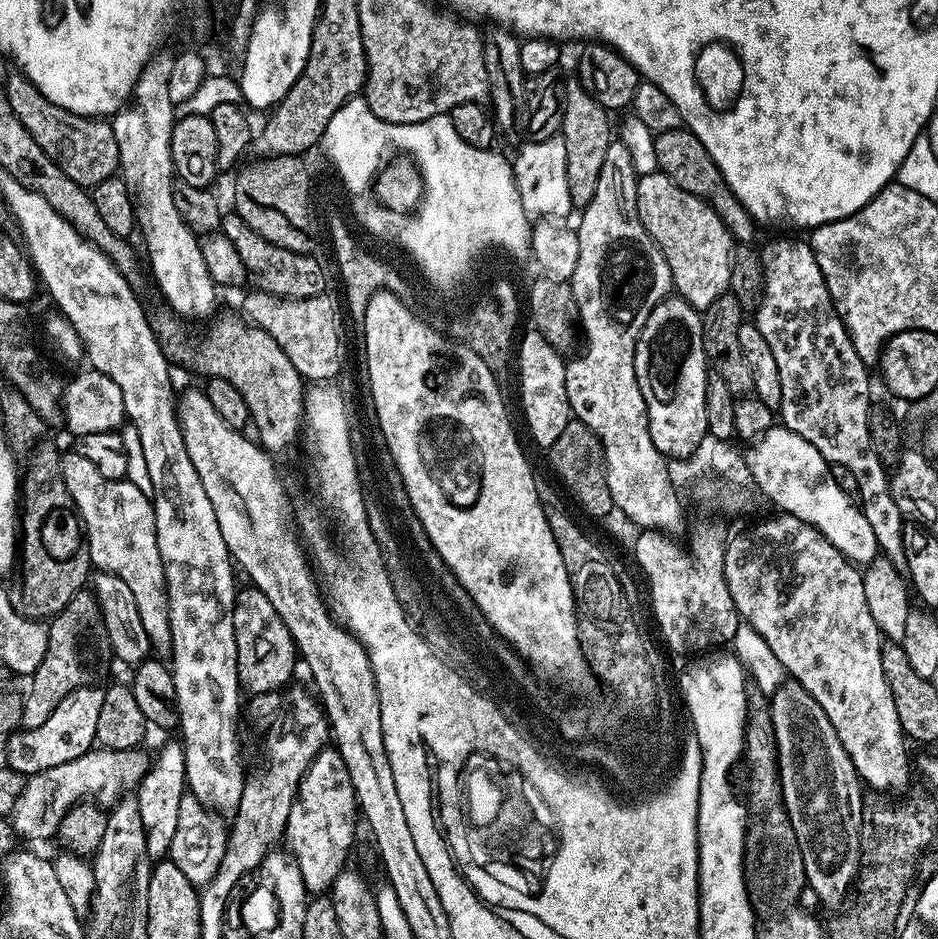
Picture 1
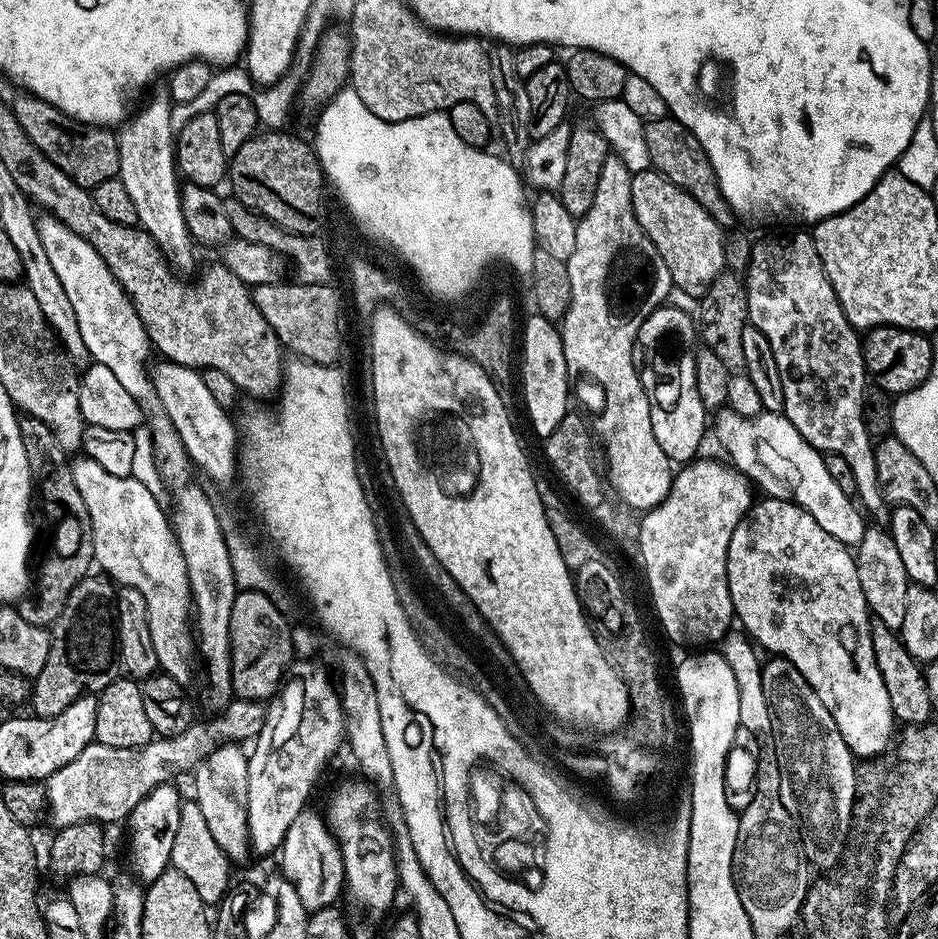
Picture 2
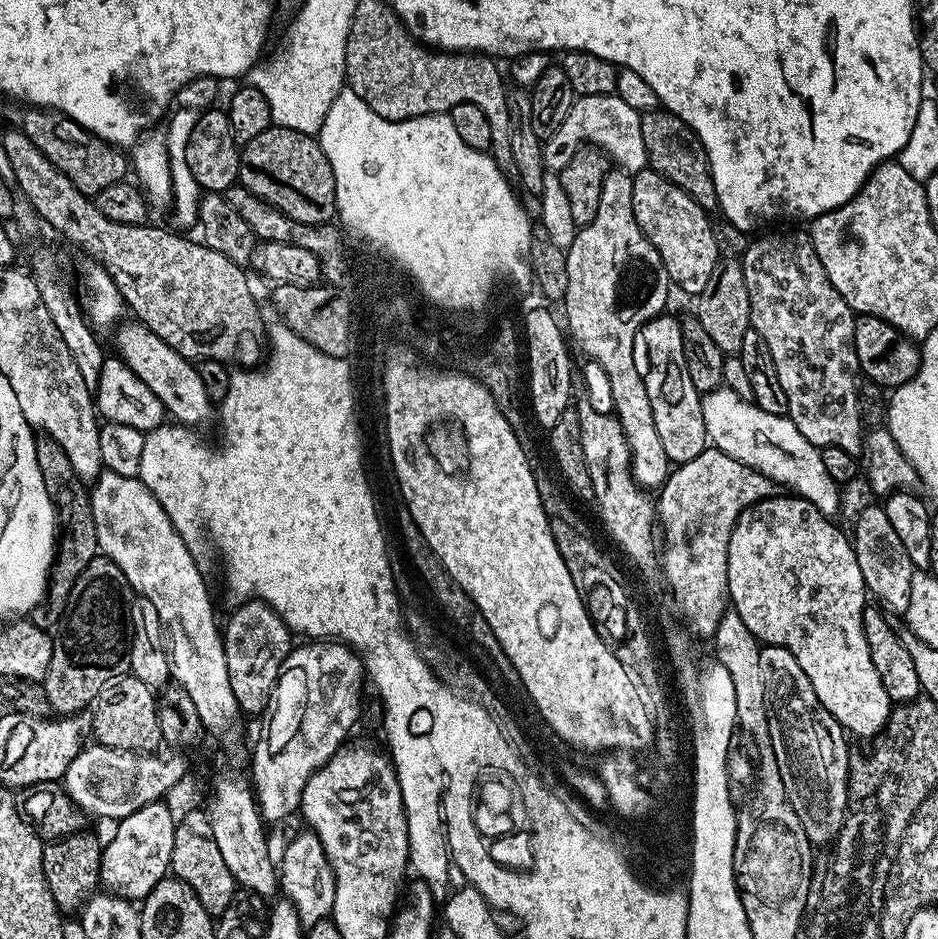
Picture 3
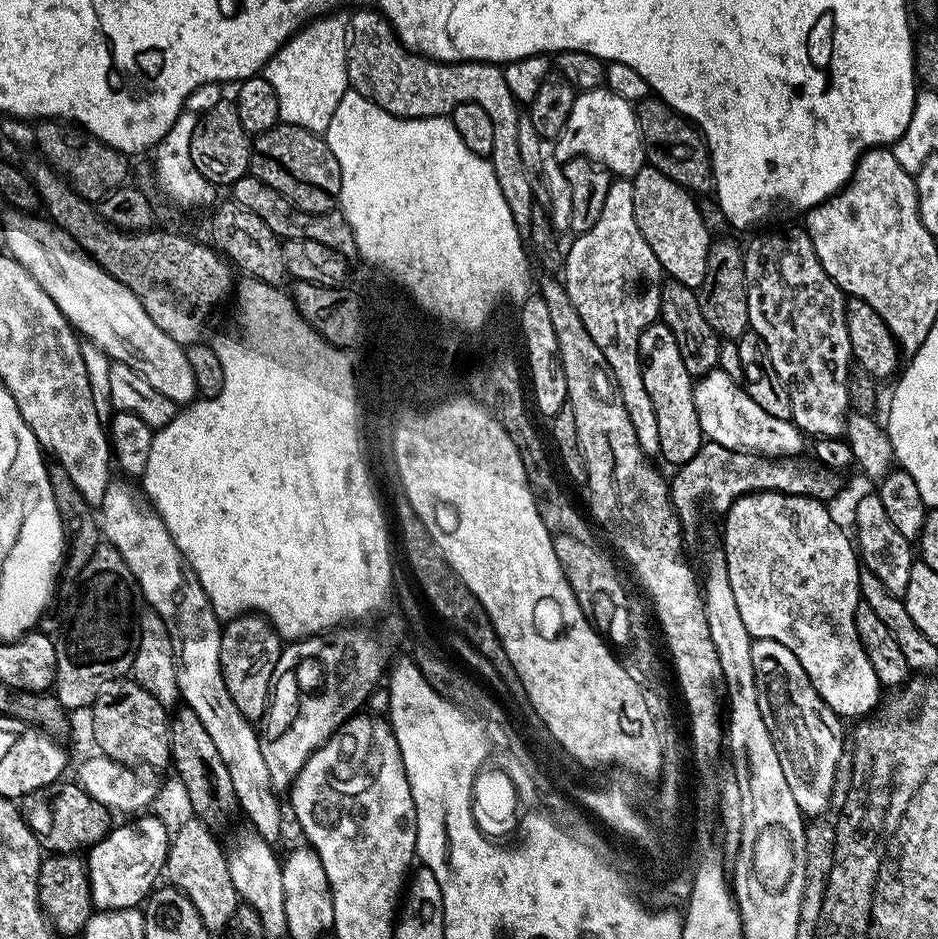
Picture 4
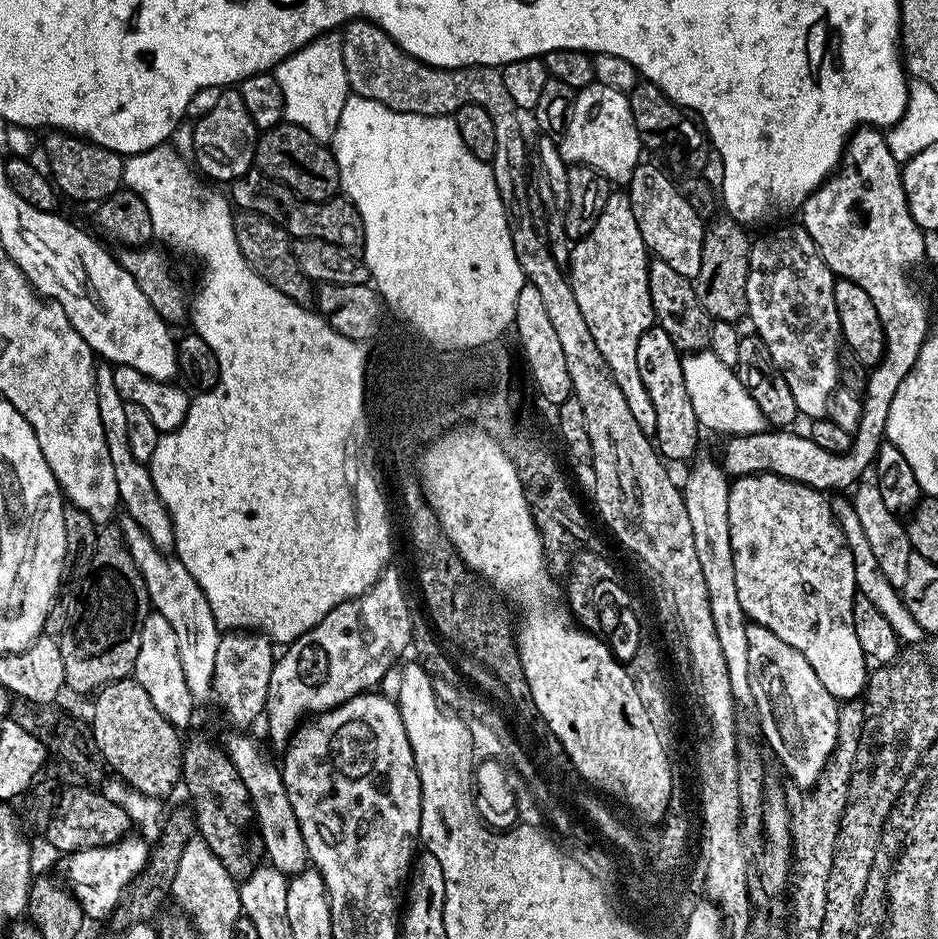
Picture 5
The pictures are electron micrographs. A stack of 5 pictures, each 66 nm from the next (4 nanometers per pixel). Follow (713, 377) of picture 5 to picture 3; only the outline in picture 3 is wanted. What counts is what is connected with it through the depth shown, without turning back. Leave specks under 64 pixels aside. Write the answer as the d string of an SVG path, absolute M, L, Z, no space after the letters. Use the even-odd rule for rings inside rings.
M723 386L703 393L700 405L711 447L730 454L730 458L738 458L738 462L758 470L781 489L803 496L823 516L835 517L835 512L840 508L841 489L834 478L826 474L820 449L800 433L798 426L794 426L787 415L770 414L753 401L738 398L734 390Z

